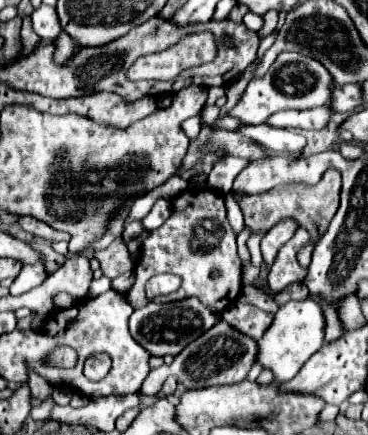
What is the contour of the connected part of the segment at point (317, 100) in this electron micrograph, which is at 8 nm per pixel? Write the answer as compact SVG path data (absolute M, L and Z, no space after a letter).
M288 51L280 53L274 65L270 67L268 75L248 83L240 101L228 111L228 117L234 117L246 125L258 125L258 123L264 123L266 117L282 109L322 107L332 97L332 91L328 89L330 81L332 77L328 69L318 61L314 61L312 57L306 57L302 53L288 53Z

